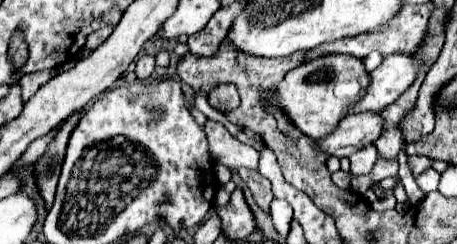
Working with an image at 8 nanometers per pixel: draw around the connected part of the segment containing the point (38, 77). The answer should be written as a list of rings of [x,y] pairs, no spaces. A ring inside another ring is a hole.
[[[55,67],[55,69],[51,69],[51,71],[39,71],[39,73],[27,73],[27,75],[23,75],[23,79],[21,79],[23,101],[31,99],[43,83],[47,83],[49,79],[53,79],[53,77],[57,75],[57,71],[59,71],[59,69]]]

